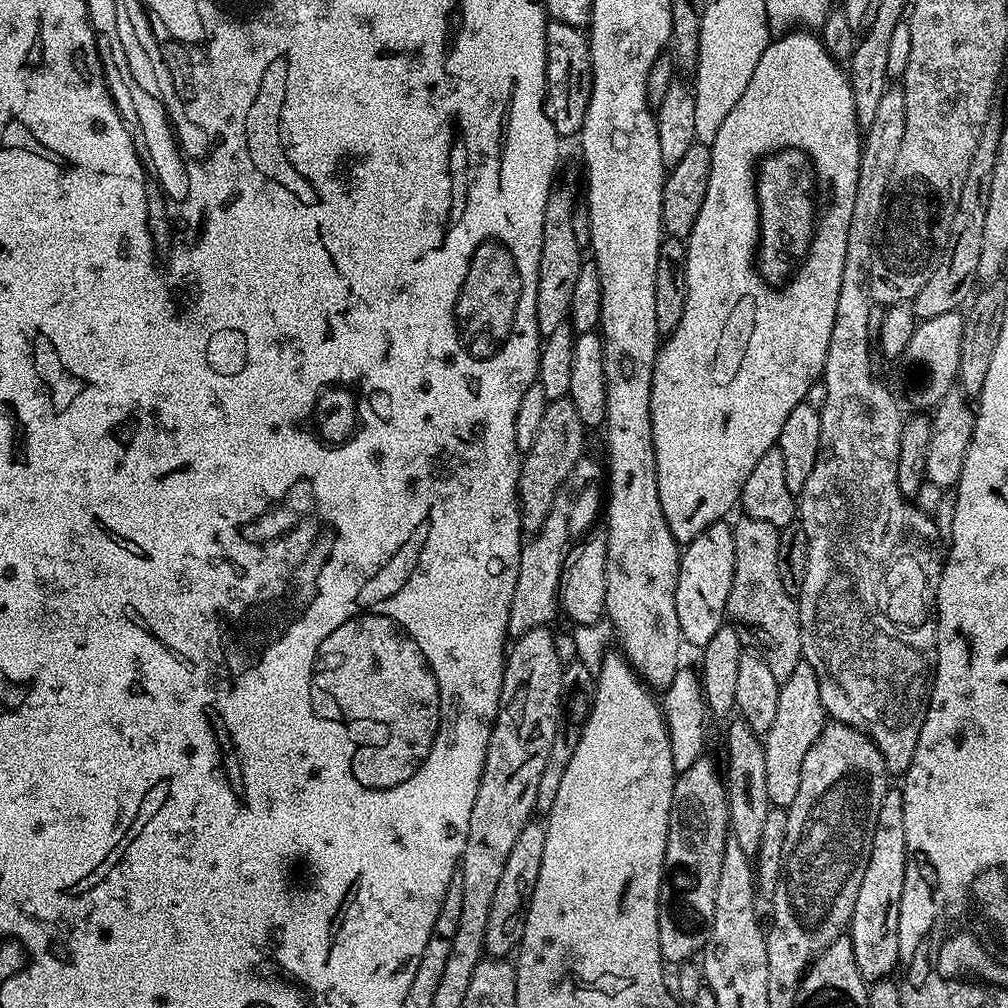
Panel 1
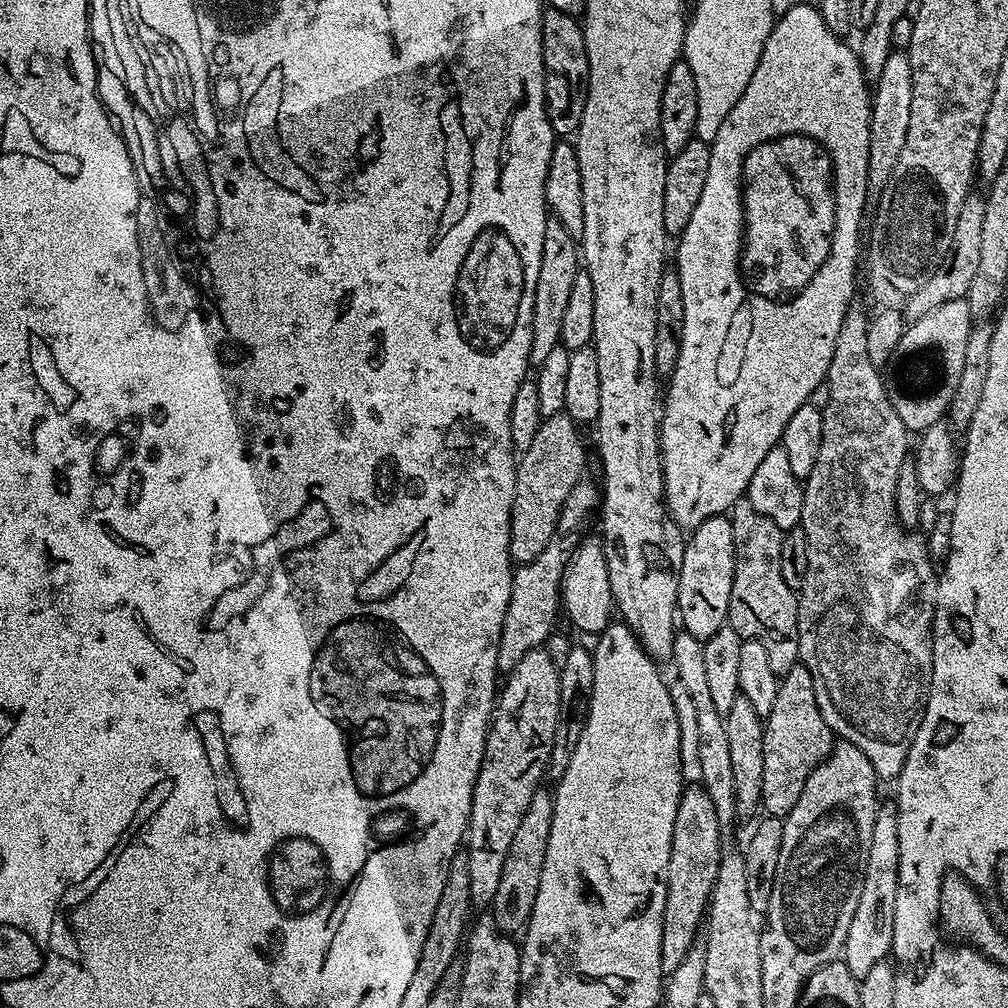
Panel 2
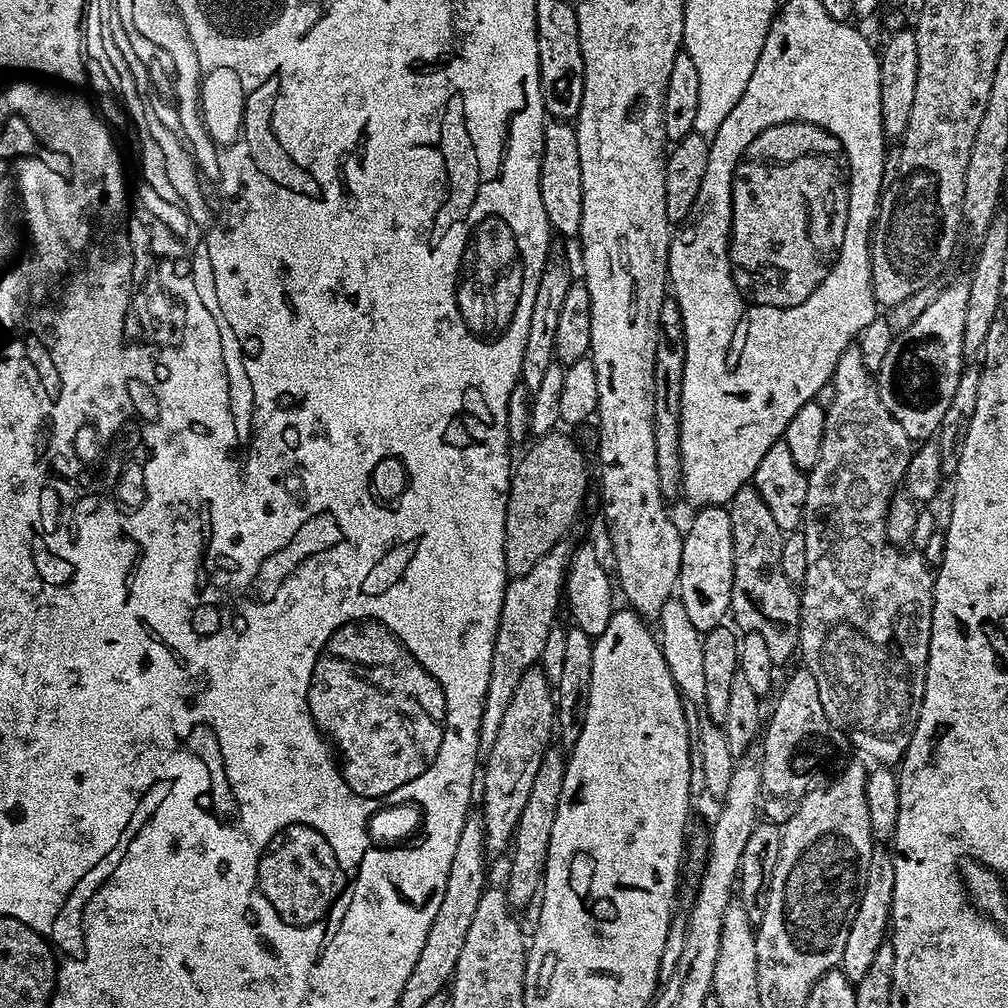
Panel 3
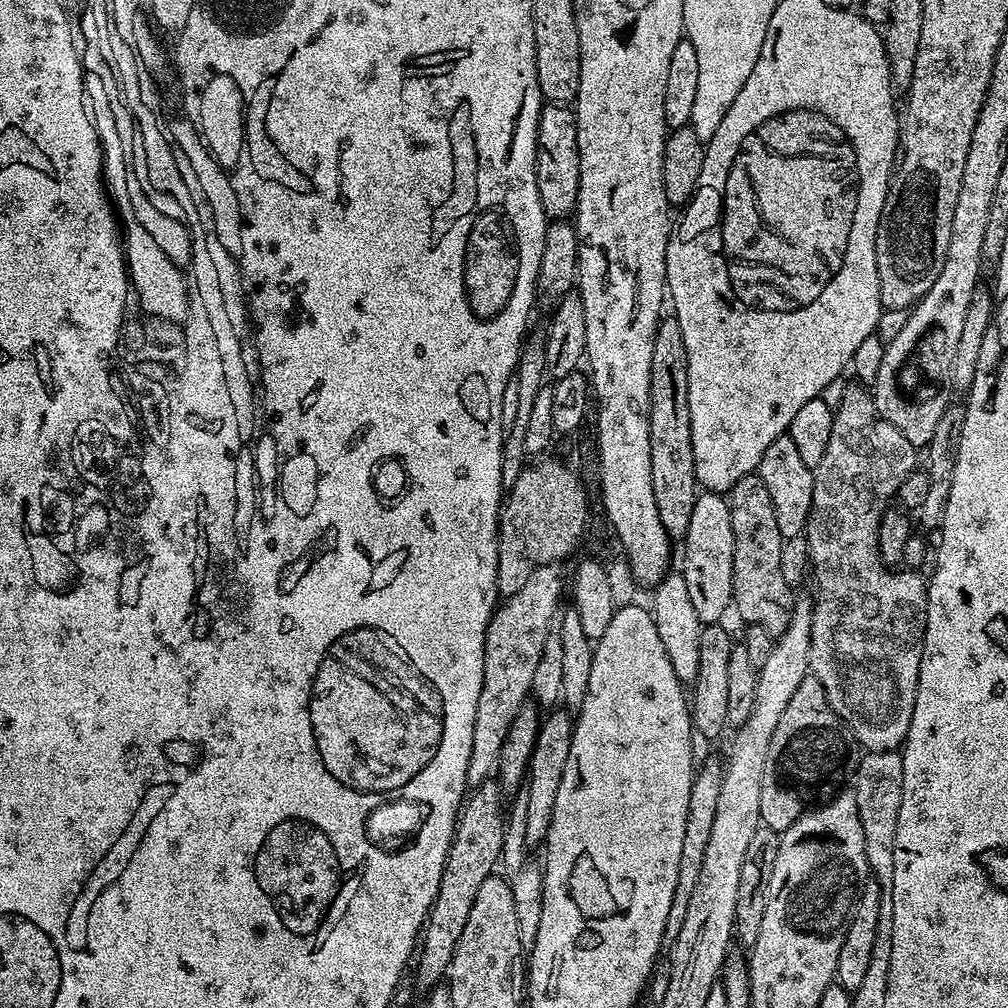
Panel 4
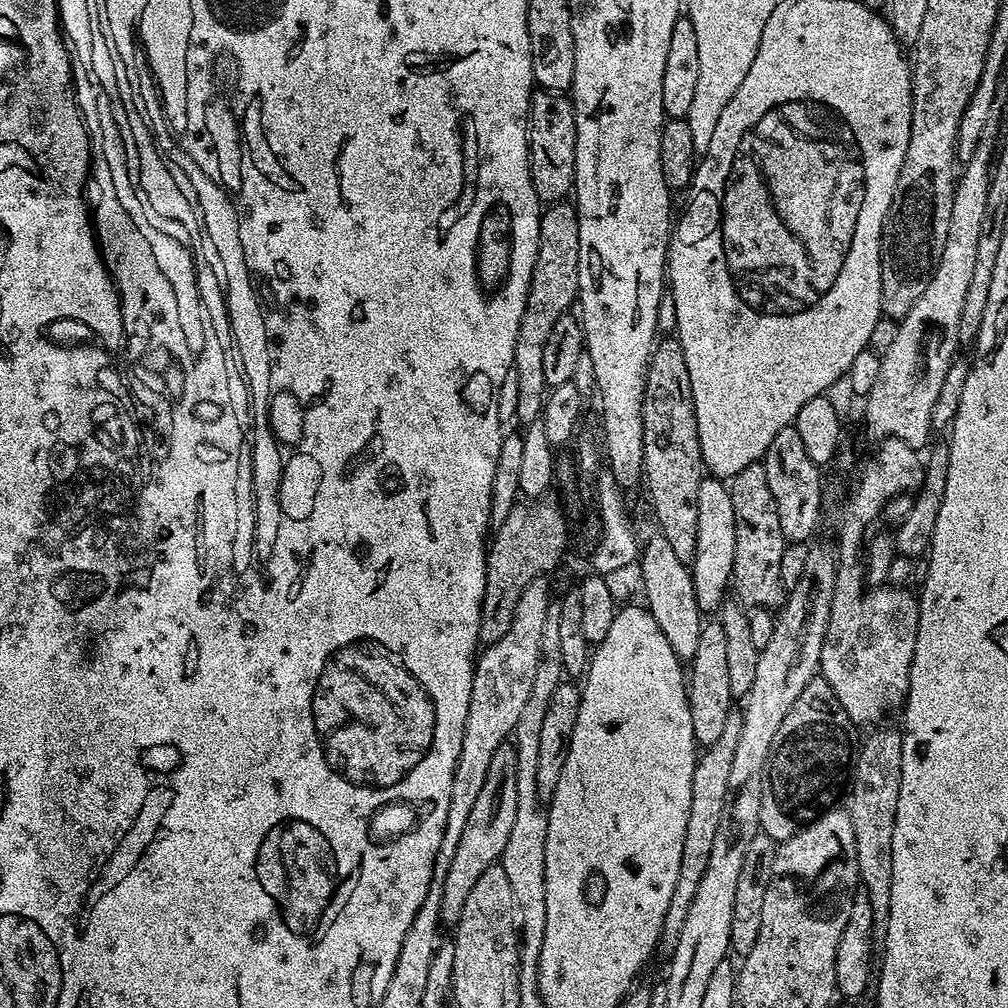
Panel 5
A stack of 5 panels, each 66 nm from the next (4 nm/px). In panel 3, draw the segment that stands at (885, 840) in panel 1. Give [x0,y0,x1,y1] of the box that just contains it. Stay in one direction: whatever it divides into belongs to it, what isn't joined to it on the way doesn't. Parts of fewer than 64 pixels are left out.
[838,851,894,985]

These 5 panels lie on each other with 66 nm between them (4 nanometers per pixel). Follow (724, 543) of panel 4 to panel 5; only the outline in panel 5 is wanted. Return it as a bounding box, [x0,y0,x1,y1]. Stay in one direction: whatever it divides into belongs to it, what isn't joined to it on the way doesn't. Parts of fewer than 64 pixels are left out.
[690,478,734,614]

